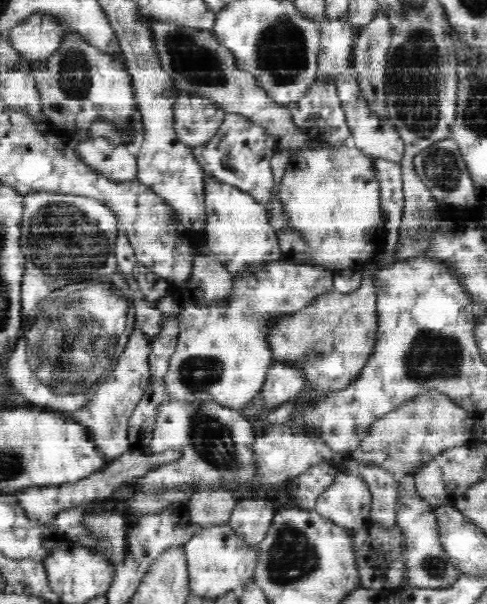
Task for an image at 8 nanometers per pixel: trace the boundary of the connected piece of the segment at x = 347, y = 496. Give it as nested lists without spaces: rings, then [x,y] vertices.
[[[342,464],[336,469],[333,483],[317,498],[314,511],[347,531],[365,527],[370,524],[372,503],[368,483],[342,469]]]

